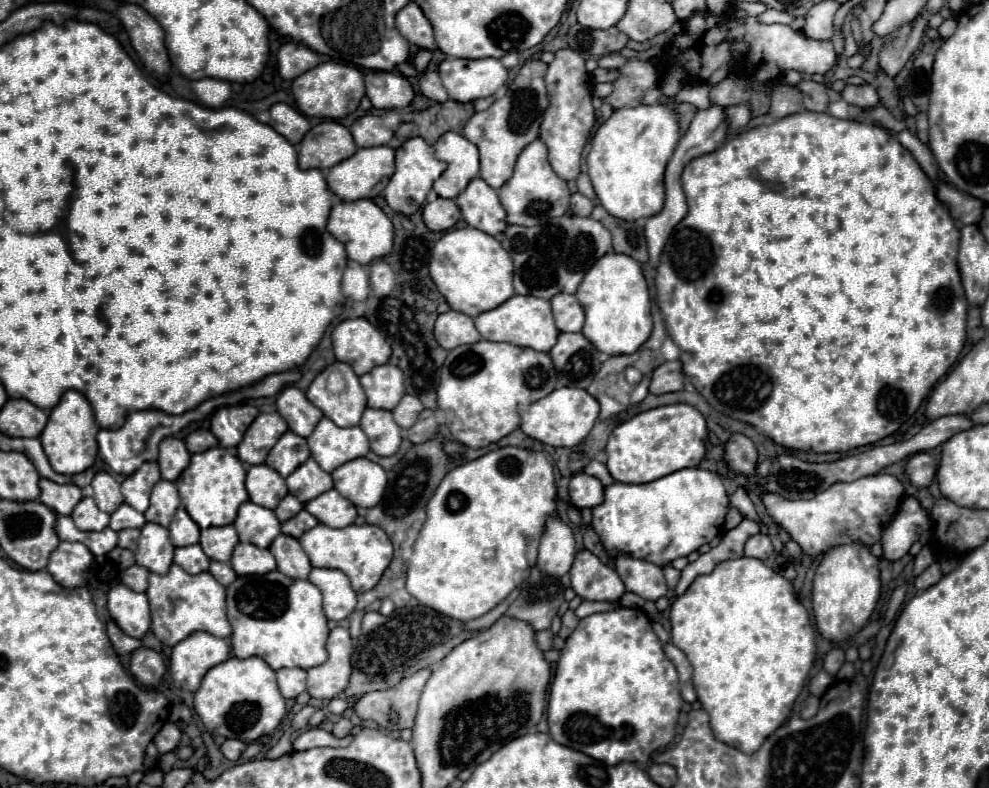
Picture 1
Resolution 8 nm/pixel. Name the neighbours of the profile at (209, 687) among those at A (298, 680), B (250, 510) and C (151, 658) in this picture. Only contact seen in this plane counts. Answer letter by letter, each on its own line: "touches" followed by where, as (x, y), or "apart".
A: touches (277, 687)
B: apart
C: apart

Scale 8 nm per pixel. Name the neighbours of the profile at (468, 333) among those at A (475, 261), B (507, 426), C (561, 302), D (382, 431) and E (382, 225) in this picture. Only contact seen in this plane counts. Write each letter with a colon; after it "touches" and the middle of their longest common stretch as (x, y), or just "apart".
A: touches (462, 313)
B: touches (464, 344)
C: apart
D: apart
E: apart

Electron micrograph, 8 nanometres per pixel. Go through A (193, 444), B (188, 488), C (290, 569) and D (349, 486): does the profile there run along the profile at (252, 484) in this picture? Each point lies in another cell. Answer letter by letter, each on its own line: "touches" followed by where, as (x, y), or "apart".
A: apart
B: touches (244, 483)
C: apart
D: apart

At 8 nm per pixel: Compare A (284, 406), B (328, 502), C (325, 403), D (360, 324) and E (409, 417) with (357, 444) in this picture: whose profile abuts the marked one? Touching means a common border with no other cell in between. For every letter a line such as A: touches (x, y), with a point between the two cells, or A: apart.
A: touches (314, 426)
B: apart
C: touches (339, 425)
D: apart
E: apart

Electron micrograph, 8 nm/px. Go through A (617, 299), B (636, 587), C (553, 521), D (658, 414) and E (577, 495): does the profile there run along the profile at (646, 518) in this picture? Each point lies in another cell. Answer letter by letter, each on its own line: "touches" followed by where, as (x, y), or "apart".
A: apart
B: touches (637, 558)
C: apart
D: touches (656, 479)
E: touches (602, 500)

